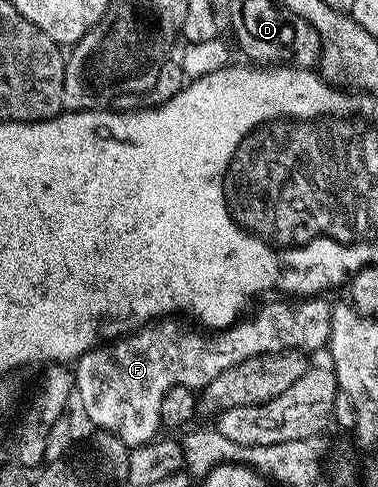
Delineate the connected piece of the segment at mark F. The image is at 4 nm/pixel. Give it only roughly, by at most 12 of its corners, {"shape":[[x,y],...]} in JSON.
{"shape":[[278,299],[228,328],[159,319],[73,366],[76,401],[128,447],[168,387],[249,357],[325,350],[331,302]]}

